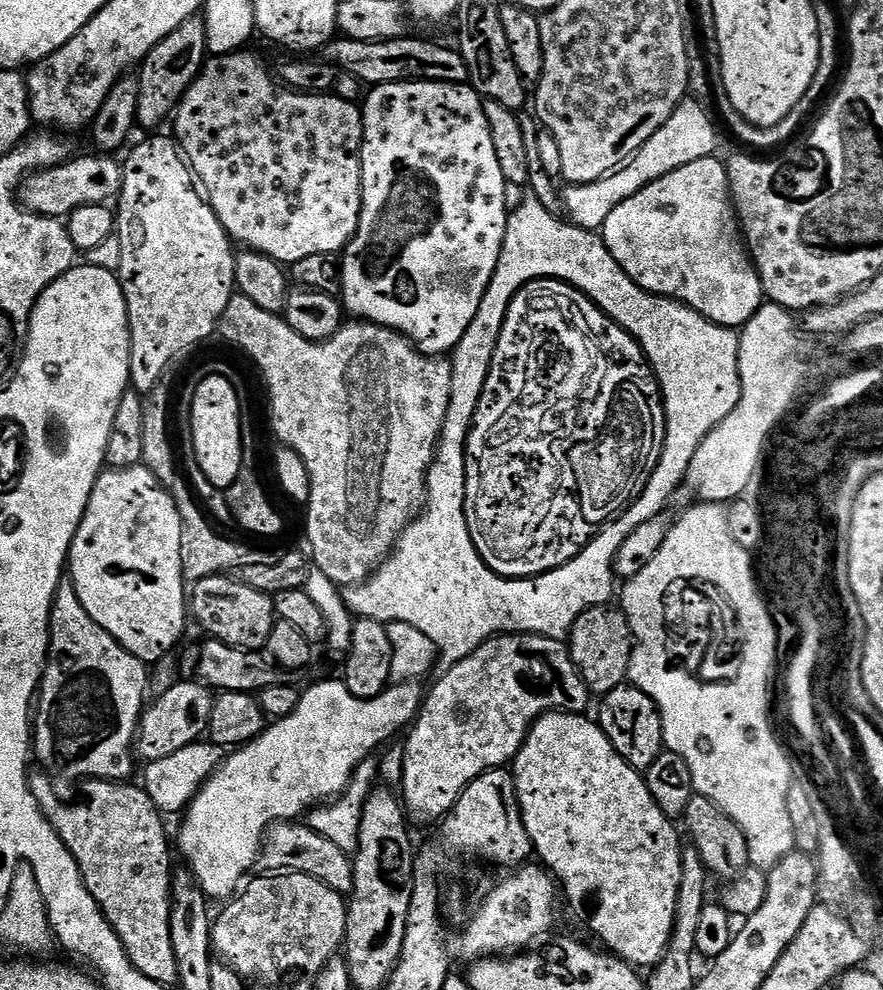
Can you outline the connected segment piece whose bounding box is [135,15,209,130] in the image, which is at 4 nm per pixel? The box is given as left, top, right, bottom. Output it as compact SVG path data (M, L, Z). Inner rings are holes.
M199 15L191 16L178 30L166 34L154 50L139 65L138 79L140 93L138 94L138 110L135 123L148 130L156 130L159 124L169 123L170 117L175 113L176 105L180 103L184 92L196 80L197 74L204 67L204 61L209 55L206 26Z

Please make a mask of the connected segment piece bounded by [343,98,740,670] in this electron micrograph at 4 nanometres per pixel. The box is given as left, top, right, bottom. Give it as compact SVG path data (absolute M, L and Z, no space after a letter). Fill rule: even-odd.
M685 98L681 100L680 105L674 110L674 114L670 114L670 118L660 129L656 131L646 143L637 150L632 157L625 163L621 164L616 171L610 173L608 176L603 176L598 182L593 184L574 184L563 189L564 212L569 216L574 223L580 228L575 228L572 224L563 224L561 217L546 210L535 197L531 194L525 195L526 198L520 204L520 192L522 192L521 185L510 184L506 186L506 206L511 210L508 213L508 225L506 226L506 238L502 242L502 254L498 258L498 266L494 270L494 278L490 278L490 286L486 290L486 294L482 298L482 306L478 306L478 314L474 314L474 322L470 322L470 326L466 326L466 334L462 334L462 342L458 342L458 346L452 349L450 359L452 362L452 381L450 382L450 410L446 410L446 422L442 426L442 434L440 435L440 442L436 446L436 457L432 460L432 465L428 471L428 486L426 495L424 497L423 505L418 515L413 518L408 525L405 526L404 532L400 535L400 539L396 541L395 548L392 549L392 555L364 581L363 584L357 584L349 587L343 593L344 603L347 604L347 609L350 613L357 617L366 620L378 620L381 624L387 626L392 623L405 623L409 626L414 626L417 630L424 630L426 636L430 641L434 642L436 647L436 655L438 657L438 664L441 669L447 670L452 668L462 658L466 658L474 650L478 650L480 644L485 644L486 641L491 640L494 636L501 634L531 634L533 636L549 636L551 640L563 641L568 633L572 631L576 617L583 614L587 608L594 608L597 606L604 606L609 603L608 600L612 596L612 580L614 581L614 573L612 571L612 561L615 560L618 554L618 546L622 546L622 542L626 542L628 537L628 527L637 528L642 522L655 519L659 512L668 502L668 500L679 491L680 486L684 482L684 475L690 466L690 462L694 458L694 454L698 450L698 446L702 446L702 442L706 438L706 434L710 434L710 430L714 430L722 423L734 410L734 406L738 406L740 401L740 337L731 328L724 328L721 324L716 324L712 320L706 319L702 314L698 314L687 304L681 304L679 300L670 300L667 296L655 296L652 292L648 292L642 287L637 286L635 282L626 274L624 270L618 265L617 259L610 254L610 250L605 246L603 237L599 233L592 233L584 228L596 228L596 230L603 229L606 218L610 218L610 210L614 210L614 206L618 206L622 202L626 202L626 198L630 198L634 194L638 194L638 190L642 190L650 182L654 182L658 178L662 178L666 174L670 174L674 170L678 170L678 166L690 166L690 162L698 162L698 158L706 158L713 155L716 149L716 128L712 125L709 110L698 106L698 102ZM540 272L553 272L556 276L568 276L568 280L576 280L576 284L580 284L580 288L584 288L588 292L592 292L592 296L596 296L596 300L600 300L600 306L608 308L608 312L612 312L612 316L616 316L616 322L620 328L624 328L629 333L638 345L639 351L644 351L643 359L646 361L647 367L655 372L657 382L660 384L661 394L664 402L665 412L665 438L664 448L661 450L660 461L656 468L649 475L649 480L643 488L644 496L640 503L632 508L632 512L628 512L628 516L620 520L616 527L608 529L604 536L596 540L592 548L584 553L574 564L569 564L568 568L564 568L562 572L556 572L556 575L548 576L545 572L542 578L534 578L532 580L507 580L502 578L496 572L491 572L486 566L486 562L478 554L478 550L474 546L474 542L468 533L466 526L466 514L464 513L464 499L466 498L466 454L468 453L468 435L472 429L474 422L474 414L478 408L479 398L482 396L483 386L486 384L487 374L490 372L491 359L494 358L495 347L498 346L499 332L503 328L504 316L508 312L511 302L524 284L530 282L530 278L540 278Z

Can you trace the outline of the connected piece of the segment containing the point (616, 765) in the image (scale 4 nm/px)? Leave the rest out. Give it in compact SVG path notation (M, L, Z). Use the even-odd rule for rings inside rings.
M559 710L554 712L546 712L543 716L540 716L535 722L532 724L532 729L528 731L528 736L522 742L522 746L518 750L518 754L516 755L515 760L511 761L510 771L512 773L512 777L514 778L514 782L516 783L516 793L518 794L518 802L520 803L520 813L522 814L522 818L524 819L524 825L526 826L526 834L530 834L530 842L532 843L532 847L534 849L535 855L538 857L539 863L543 865L545 869L555 879L558 881L559 887L562 889L562 896L564 896L568 901L566 902L567 907L571 908L584 908L584 912L588 912L588 916L592 916L592 925L587 929L591 935L596 935L598 939L601 940L602 943L605 944L603 947L607 949L609 953L613 956L619 956L620 959L625 960L627 964L635 966L640 970L651 970L656 967L657 962L664 956L664 951L668 949L668 943L670 942L670 938L672 937L672 927L674 926L674 922L676 921L676 903L678 902L678 886L680 885L680 879L682 878L682 843L680 844L680 836L681 833L678 831L676 833L676 828L671 819L664 815L664 811L658 807L658 805L654 802L654 798L650 794L650 790L648 789L647 779L637 769L632 768L626 761L621 758L617 752L614 750L614 746L610 742L610 738L606 738L606 734L603 730L600 729L599 723L595 719L587 720L587 715L581 714L579 712L561 712Z

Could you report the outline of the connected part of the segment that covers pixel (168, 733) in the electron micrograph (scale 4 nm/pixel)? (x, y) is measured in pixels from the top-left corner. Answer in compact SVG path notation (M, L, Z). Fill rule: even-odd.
M177 682L162 696L155 697L140 717L134 741L135 751L144 762L166 758L178 750L199 741L206 733L212 713L213 695L207 685L199 682ZM153 703L153 704L152 704ZM140 751L140 752L139 752Z

